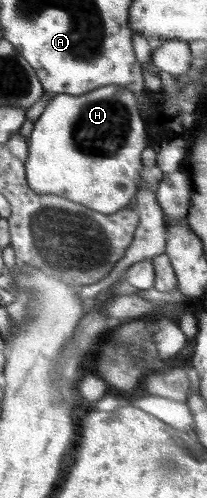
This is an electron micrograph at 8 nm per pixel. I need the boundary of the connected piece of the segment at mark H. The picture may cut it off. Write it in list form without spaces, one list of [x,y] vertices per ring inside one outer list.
[[[104,85],[83,95],[60,93],[49,100],[43,113],[34,121],[28,137],[28,156],[24,161],[26,180],[35,193],[52,193],[99,213],[109,215],[132,205],[143,168],[141,153],[148,147],[149,130],[139,112],[136,94],[122,85]]]

